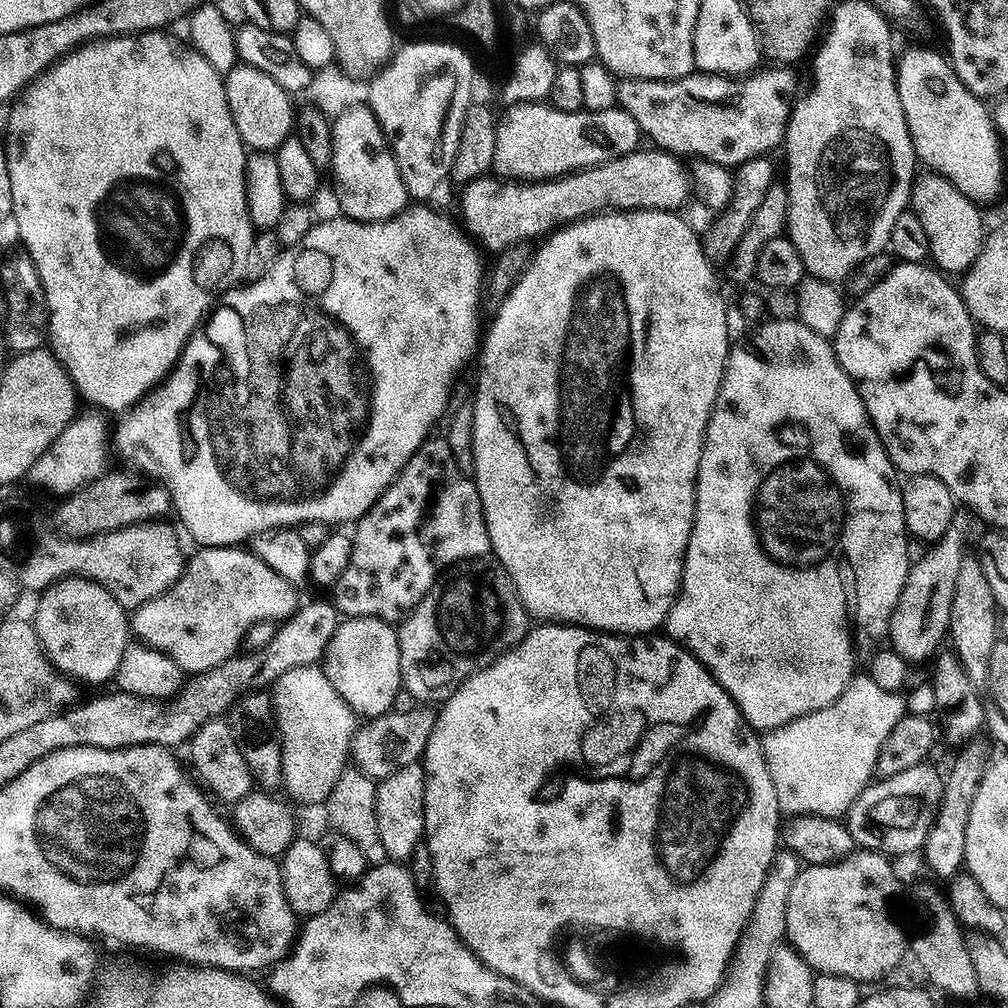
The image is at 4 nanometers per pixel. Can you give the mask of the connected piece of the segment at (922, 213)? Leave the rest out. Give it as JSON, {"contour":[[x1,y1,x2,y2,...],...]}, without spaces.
{"contour":[[939,174,928,175,932,176,921,175,912,185,911,207,920,217,922,226,926,226,935,267,949,277,956,278,956,275,959,277,968,273,984,250,984,220,980,217,981,209,962,195,951,180]]}

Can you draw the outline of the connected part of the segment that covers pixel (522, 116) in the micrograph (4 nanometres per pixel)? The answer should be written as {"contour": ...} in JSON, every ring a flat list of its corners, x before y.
{"contour":[[537,102,517,107,508,114,498,124,495,167,516,182,559,180,561,176,608,164,616,160,616,154,631,156,642,148,642,129,634,117,619,106,605,112,562,112]]}

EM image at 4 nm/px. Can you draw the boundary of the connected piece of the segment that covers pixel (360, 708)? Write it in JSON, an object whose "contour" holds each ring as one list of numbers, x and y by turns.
{"contour":[[371,614,357,615,357,620,345,619,328,647,328,654,323,661,324,673,330,678,334,690,342,694,342,698,351,706,352,711,360,718,375,718,389,715,392,708,402,696,402,681,400,671,400,634,399,631,387,619]]}

